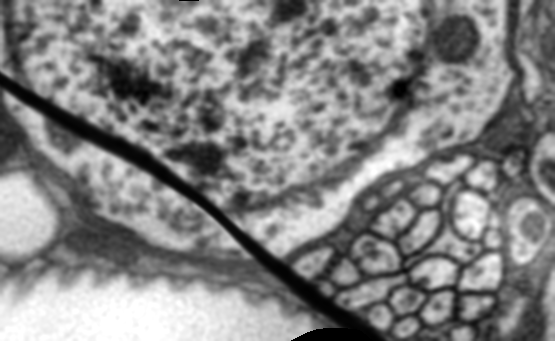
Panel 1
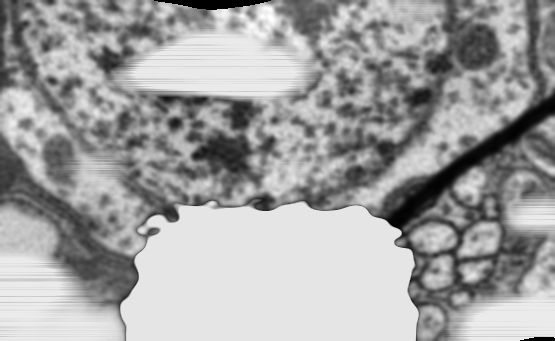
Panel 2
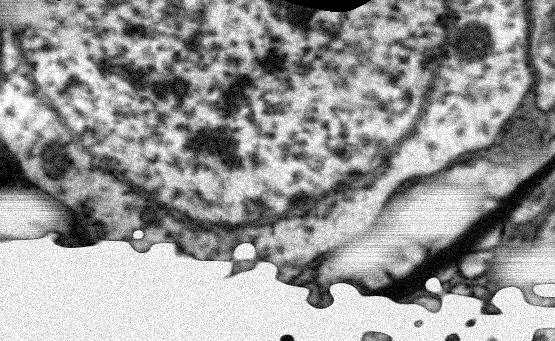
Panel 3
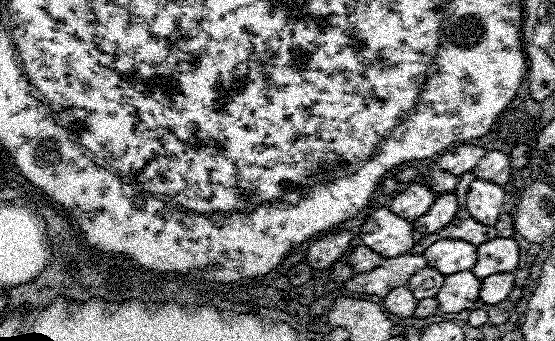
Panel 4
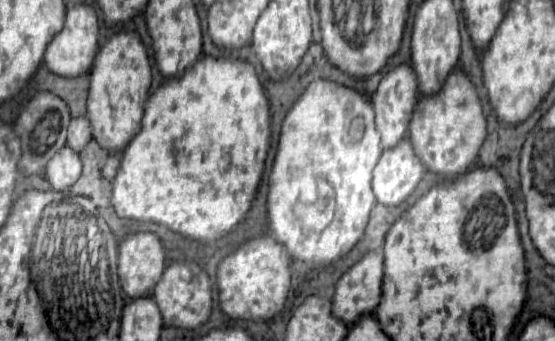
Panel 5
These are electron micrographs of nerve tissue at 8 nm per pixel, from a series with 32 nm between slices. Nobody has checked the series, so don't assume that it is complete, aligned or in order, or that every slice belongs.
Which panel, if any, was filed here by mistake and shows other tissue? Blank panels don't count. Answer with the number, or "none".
5

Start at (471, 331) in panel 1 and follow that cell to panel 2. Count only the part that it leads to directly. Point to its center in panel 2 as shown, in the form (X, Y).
(460, 299)

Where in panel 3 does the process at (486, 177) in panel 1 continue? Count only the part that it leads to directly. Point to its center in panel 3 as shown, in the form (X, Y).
(503, 182)

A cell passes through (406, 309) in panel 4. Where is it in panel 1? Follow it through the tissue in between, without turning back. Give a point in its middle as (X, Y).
(379, 317)

